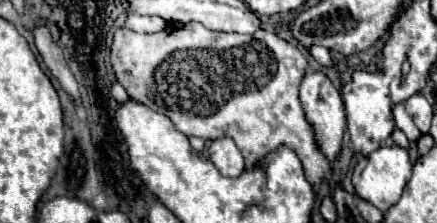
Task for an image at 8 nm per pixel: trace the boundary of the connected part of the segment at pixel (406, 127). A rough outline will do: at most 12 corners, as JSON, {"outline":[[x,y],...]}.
{"outline":[[404,102],[393,107],[395,126],[409,141],[421,132],[408,116]]}

